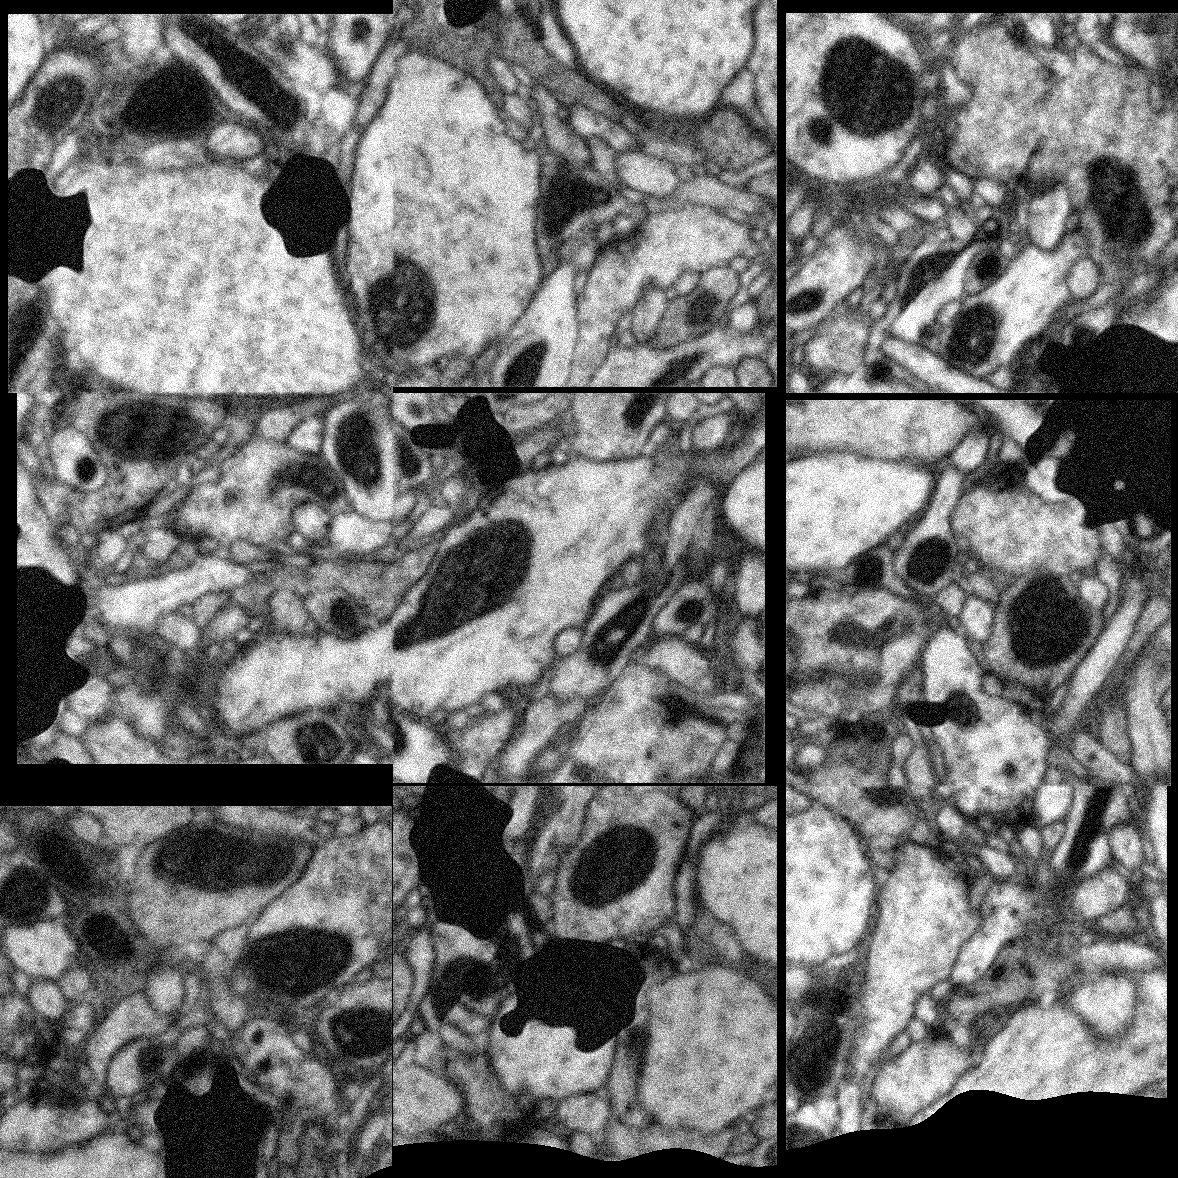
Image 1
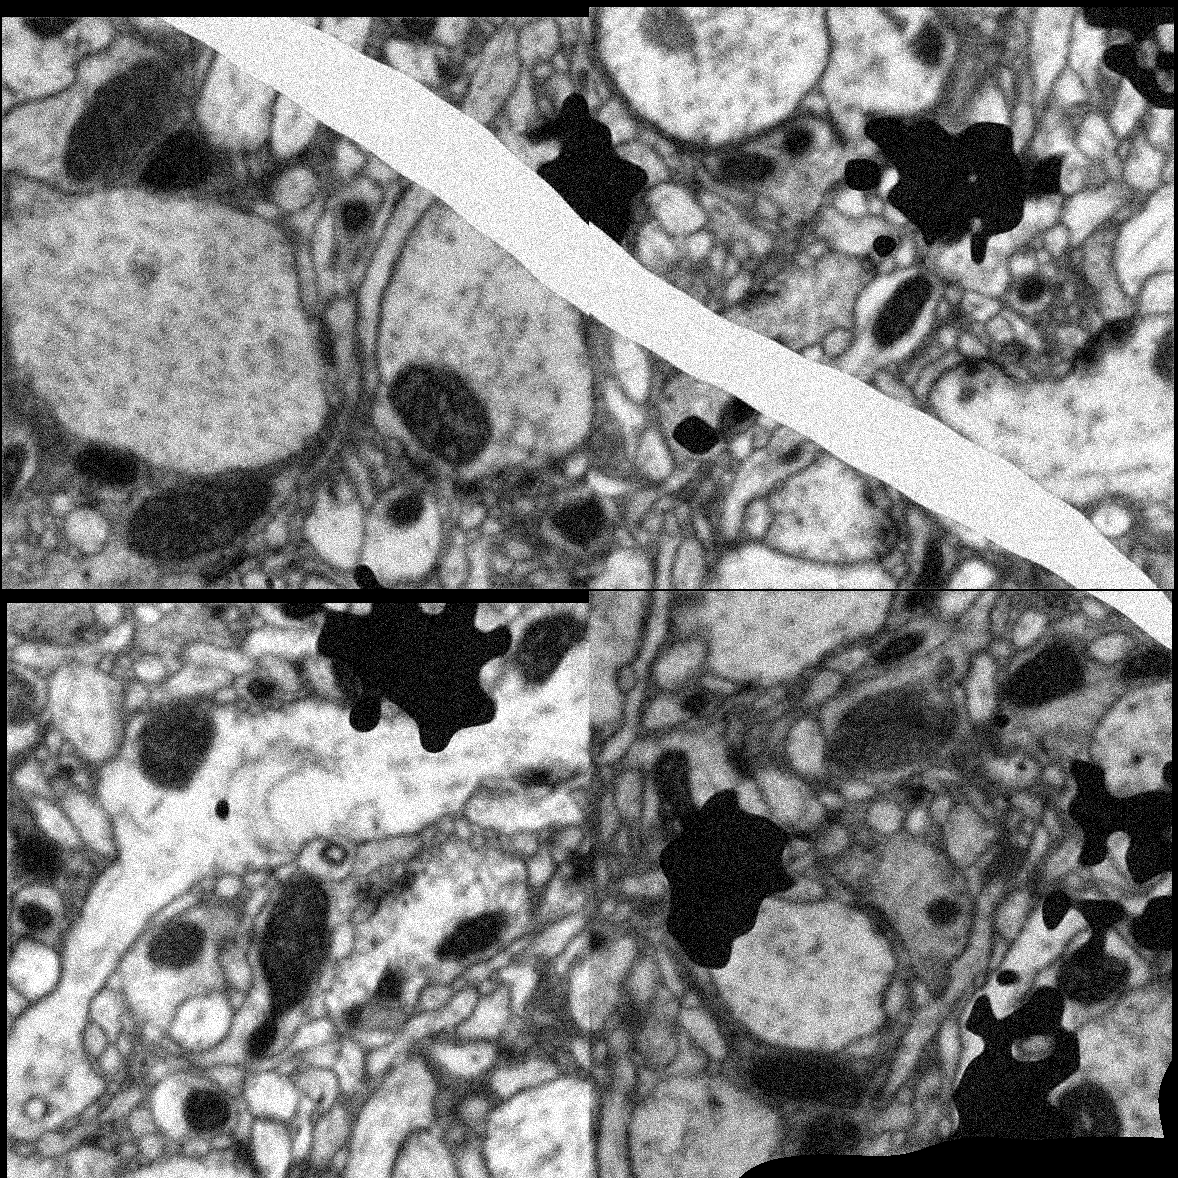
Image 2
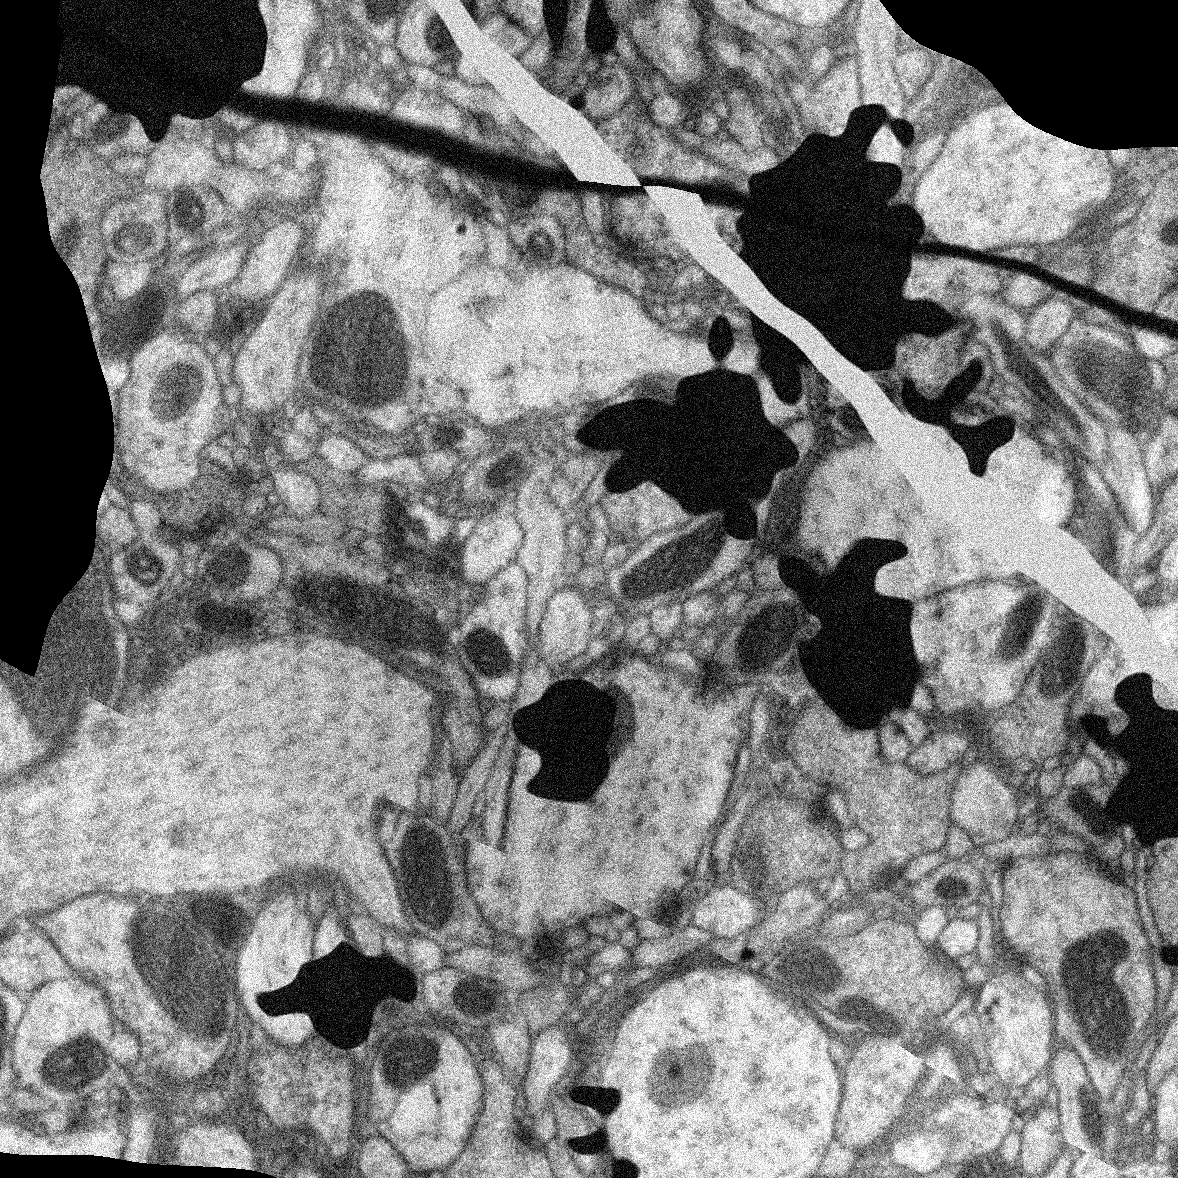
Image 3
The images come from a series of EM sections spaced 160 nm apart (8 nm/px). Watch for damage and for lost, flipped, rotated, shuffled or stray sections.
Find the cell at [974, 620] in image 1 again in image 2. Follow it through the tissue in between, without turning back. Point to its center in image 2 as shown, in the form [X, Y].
[1027, 632]

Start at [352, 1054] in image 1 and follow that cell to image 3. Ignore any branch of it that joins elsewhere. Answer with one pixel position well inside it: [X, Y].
[740, 119]

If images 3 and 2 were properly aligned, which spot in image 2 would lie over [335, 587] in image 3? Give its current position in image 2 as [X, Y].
[183, 523]

